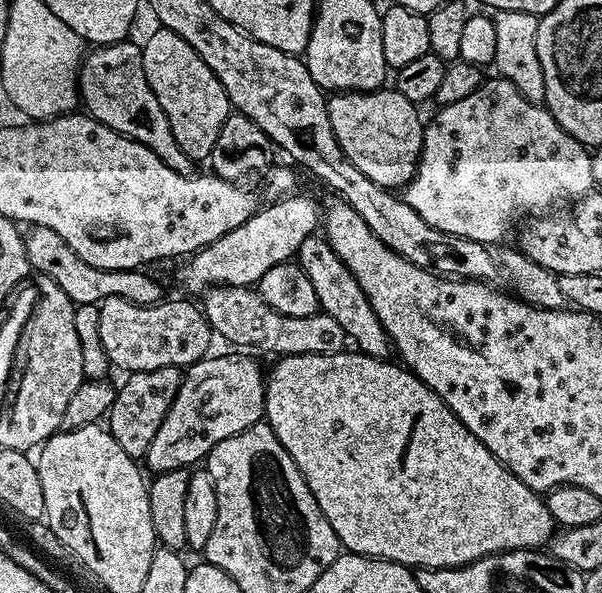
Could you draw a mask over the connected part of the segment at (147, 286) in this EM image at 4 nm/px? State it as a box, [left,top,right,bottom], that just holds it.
[24,226,163,306]

